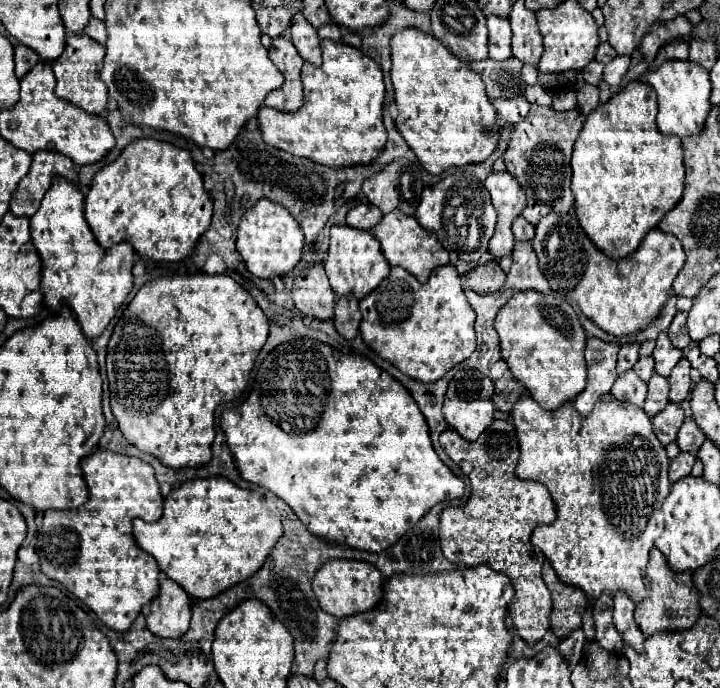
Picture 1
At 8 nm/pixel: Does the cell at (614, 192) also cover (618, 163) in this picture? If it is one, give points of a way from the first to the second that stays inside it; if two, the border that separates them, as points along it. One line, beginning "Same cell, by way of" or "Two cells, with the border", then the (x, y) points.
Same cell, by way of (611, 189)

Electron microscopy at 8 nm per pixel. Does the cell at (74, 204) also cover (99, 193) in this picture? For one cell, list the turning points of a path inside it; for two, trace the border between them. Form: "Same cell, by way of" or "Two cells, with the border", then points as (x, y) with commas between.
Two cells, with the border (85, 191), (84, 217), (94, 237), (96, 237), (96, 241), (104, 249), (109, 249), (112, 245), (125, 242)

